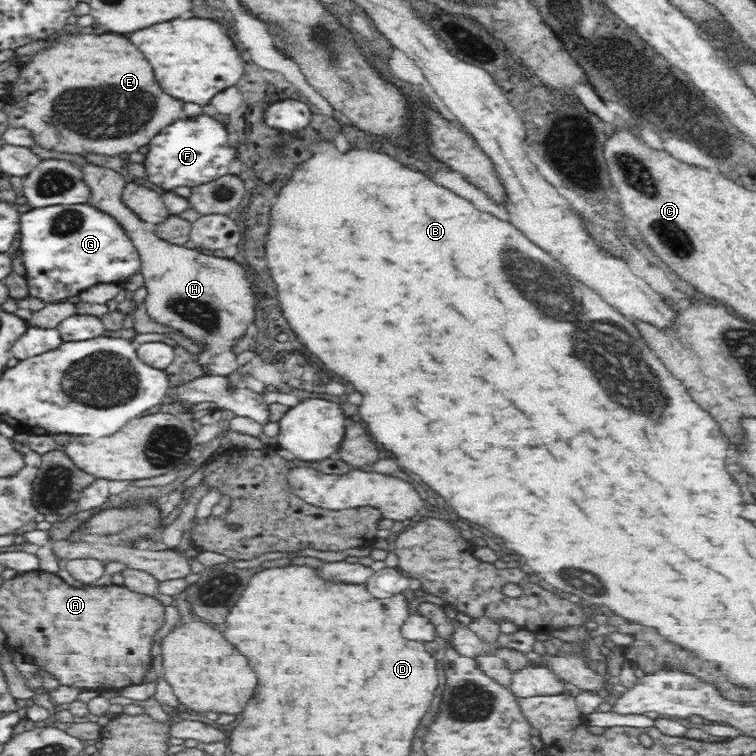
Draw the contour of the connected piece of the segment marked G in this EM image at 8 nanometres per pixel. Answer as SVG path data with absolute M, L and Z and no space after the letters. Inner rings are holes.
M58 204L44 208L31 208L20 216L22 234L22 262L26 268L25 282L28 283L28 299L42 300L44 303L64 302L79 296L98 284L122 286L130 276L141 272L141 260L136 247L125 230L107 214L88 204Z

